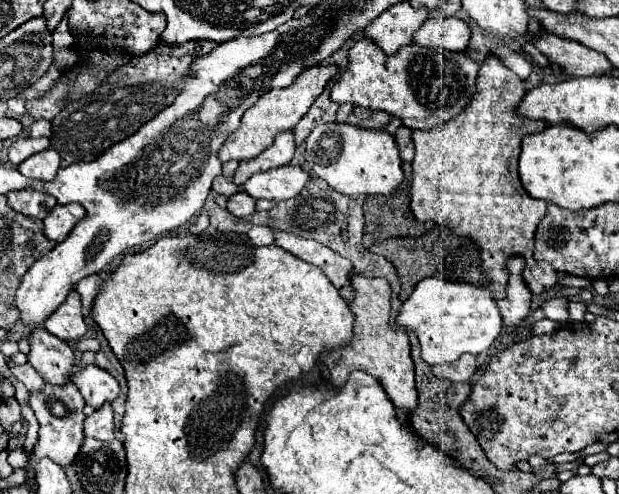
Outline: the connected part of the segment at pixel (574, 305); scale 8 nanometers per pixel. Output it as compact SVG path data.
M569 302L569 316L572 322L584 322L587 305L583 302Z

